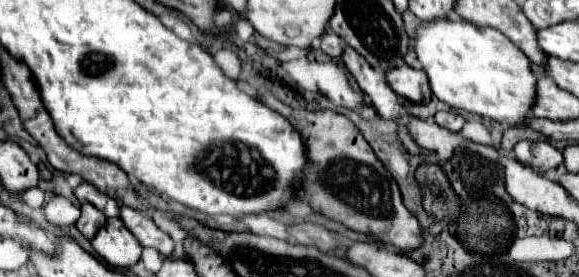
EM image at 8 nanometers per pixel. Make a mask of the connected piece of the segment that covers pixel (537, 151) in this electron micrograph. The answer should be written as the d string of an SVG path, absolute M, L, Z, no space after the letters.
M519 141L515 145L515 157L525 163L525 165L533 165L539 171L549 171L549 169L557 169L563 163L563 155L547 141Z

